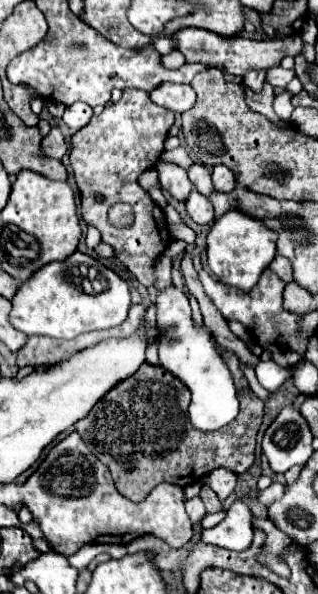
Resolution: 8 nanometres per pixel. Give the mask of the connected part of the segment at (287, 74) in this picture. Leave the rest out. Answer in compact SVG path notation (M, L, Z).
M273 67L267 71L267 83L271 83L273 87L285 87L289 81L293 79L293 71L283 69L283 67Z

